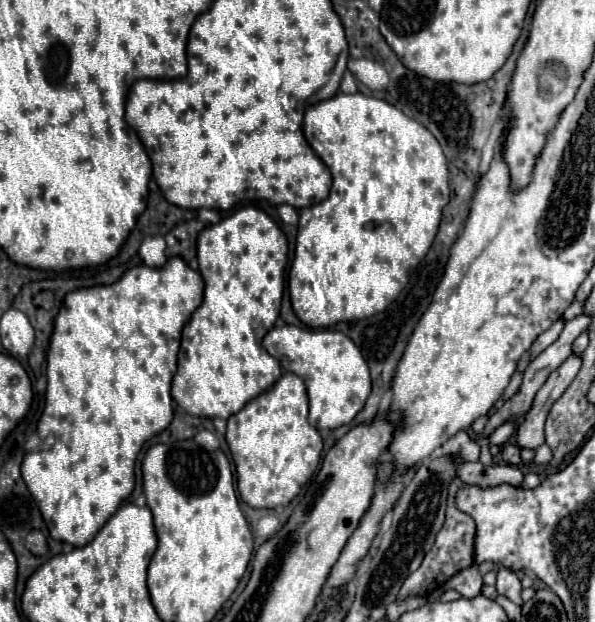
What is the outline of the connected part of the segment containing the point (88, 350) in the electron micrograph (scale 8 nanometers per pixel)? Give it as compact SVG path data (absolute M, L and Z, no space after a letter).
M171 258L163 268L149 268L145 264L139 264L131 268L129 272L123 274L123 278L111 286L93 286L93 288L83 288L77 292L69 292L63 300L63 308L59 310L59 316L55 318L55 332L51 336L51 346L47 352L47 392L45 392L45 410L37 426L37 434L41 438L47 438L49 434L55 434L55 446L43 452L31 452L25 456L21 464L21 476L35 498L43 520L49 528L49 534L53 534L53 540L59 542L69 542L77 548L87 546L97 530L117 512L117 508L131 496L133 486L135 486L135 458L141 450L141 446L151 440L155 434L163 432L171 420L173 420L173 398L171 398L171 382L177 372L177 360L179 360L179 350L181 350L181 330L189 322L191 314L201 306L203 302L203 278L199 272L191 270L181 258Z

